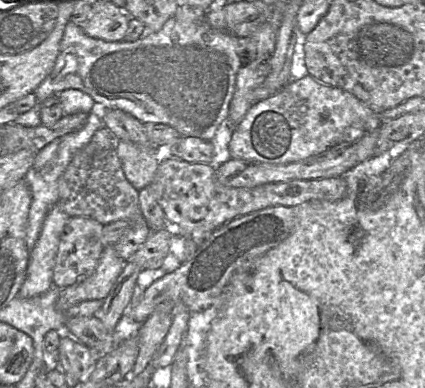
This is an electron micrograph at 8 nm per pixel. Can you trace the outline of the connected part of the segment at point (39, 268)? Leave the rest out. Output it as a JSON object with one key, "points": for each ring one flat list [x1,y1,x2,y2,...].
{"points":[[56,203,48,212,35,246,30,251,25,280,17,296,31,298,53,286,53,268,60,238,70,216]]}

